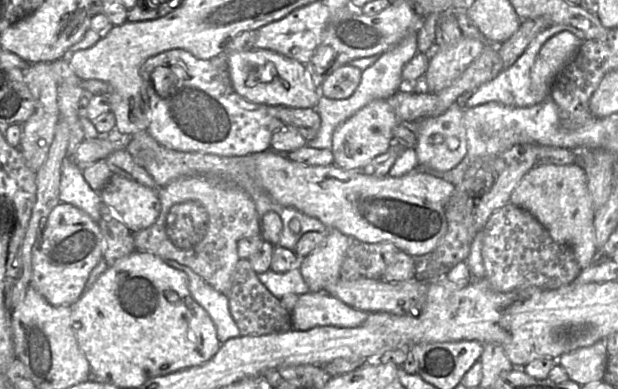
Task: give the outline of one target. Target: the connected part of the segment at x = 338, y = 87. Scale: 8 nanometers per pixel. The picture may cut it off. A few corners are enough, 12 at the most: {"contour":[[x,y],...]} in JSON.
{"contour":[[350,63],[334,70],[320,85],[321,96],[345,99],[361,81]]}

